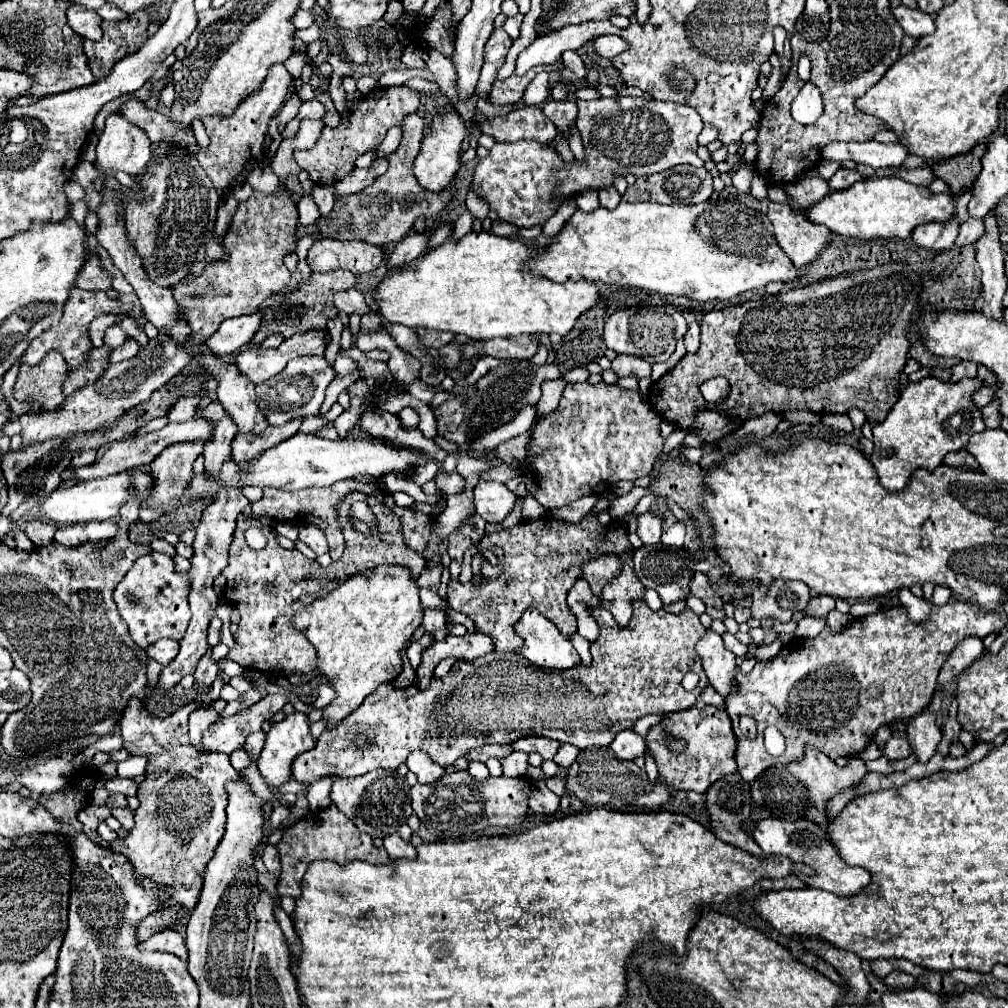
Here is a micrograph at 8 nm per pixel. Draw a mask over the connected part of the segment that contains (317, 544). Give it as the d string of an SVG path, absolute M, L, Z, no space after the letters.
M303 524L299 528L299 538L317 554L325 554L329 548L327 548L327 540L325 540L325 534L323 530L319 530L315 524Z

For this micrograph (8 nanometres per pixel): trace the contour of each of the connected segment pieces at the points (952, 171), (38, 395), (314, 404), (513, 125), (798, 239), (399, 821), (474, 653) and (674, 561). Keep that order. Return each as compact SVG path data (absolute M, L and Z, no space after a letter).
M977 144L971 152L967 152L963 156L953 156L949 160L935 162L931 166L931 170L935 172L937 178L941 178L949 184L951 194L957 198L965 190L973 188L973 182L981 172L981 158L985 152L987 152L987 146Z
M51 350L35 366L21 364L15 382L15 400L23 402L23 398L35 398L35 402L43 402L43 408L53 410L59 402L63 402L61 384L67 370L67 362L55 350Z
M303 356L303 358L295 358L291 360L285 370L265 382L259 382L255 386L255 394L257 394L257 406L265 416L267 424L277 424L283 426L287 420L297 418L297 416L315 416L319 412L319 406L323 404L323 396L325 396L325 388L329 386L329 382L335 378L335 370L329 366L329 362L325 358L317 358L317 356Z
M521 106L505 116L489 118L485 124L481 124L481 132L495 138L495 142L517 142L519 138L535 138L543 144L551 144L557 128L539 106Z
M771 202L767 218L773 224L779 248L799 270L817 258L821 246L831 242L831 230L827 226L813 224L805 212L793 212L785 204Z
M373 770L359 778L335 778L331 786L331 800L359 830L373 838L385 838L387 834L395 834L413 814L409 790L409 784L399 772Z
M473 632L473 634L465 634L465 636L453 636L447 634L443 640L433 642L425 652L423 652L423 660L419 664L417 670L417 678L415 684L421 682L421 686L427 686L435 666L449 658L449 656L457 656L461 660L475 660L479 656L485 656L487 652L491 652L495 648L495 644L491 642L489 634L481 634L481 632Z
M663 544L641 546L633 554L633 562L635 562L635 572L637 572L639 580L641 580L641 584L645 588L657 590L659 598L665 604L683 600L685 594L689 594L689 582L691 582L691 574L695 572L695 560L689 558L685 550L669 548L669 546L663 546Z

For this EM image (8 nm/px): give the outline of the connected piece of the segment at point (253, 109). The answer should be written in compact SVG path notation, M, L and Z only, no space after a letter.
M275 64L275 66L271 66L259 94L251 94L251 98L247 98L247 102L241 102L231 118L217 118L217 120L203 118L211 144L207 150L197 154L197 160L199 160L201 168L205 170L205 174L211 178L213 188L217 190L219 196L227 194L237 184L245 182L249 172L265 160L263 142L265 142L267 126L269 126L269 120L273 118L273 114L283 106L291 80L293 78L285 70L285 66Z

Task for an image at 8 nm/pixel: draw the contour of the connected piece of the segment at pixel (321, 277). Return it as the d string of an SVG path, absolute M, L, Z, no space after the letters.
M335 270L335 272L325 272L325 274L311 272L309 282L301 282L297 288L291 288L291 292L271 298L273 306L265 308L267 326L263 326L263 330L259 330L259 334L255 334L255 338L251 342L261 344L261 340L267 334L283 334L285 338L291 338L293 334L303 334L309 330L327 328L327 320L337 316L337 310L333 306L333 294L339 290L353 288L357 284L357 280L359 280L359 276L345 272L345 270Z

